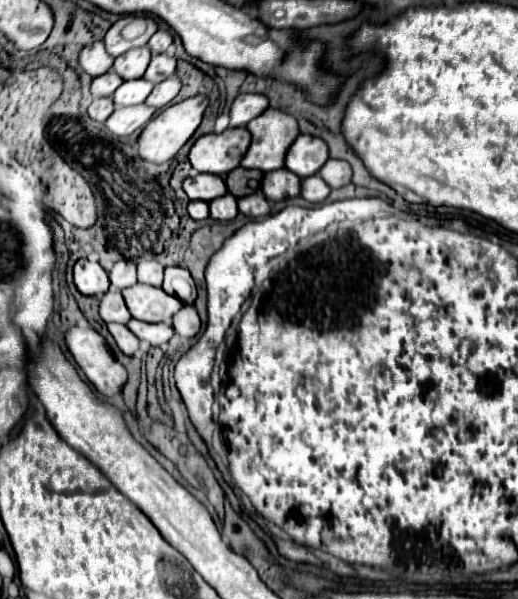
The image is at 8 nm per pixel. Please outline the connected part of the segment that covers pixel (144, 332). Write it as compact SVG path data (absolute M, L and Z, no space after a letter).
M130 319L128 321L128 329L140 339L140 341L146 341L154 347L162 345L162 343L168 343L170 337L174 335L174 329L166 323L144 323L144 321L138 321L138 319Z

